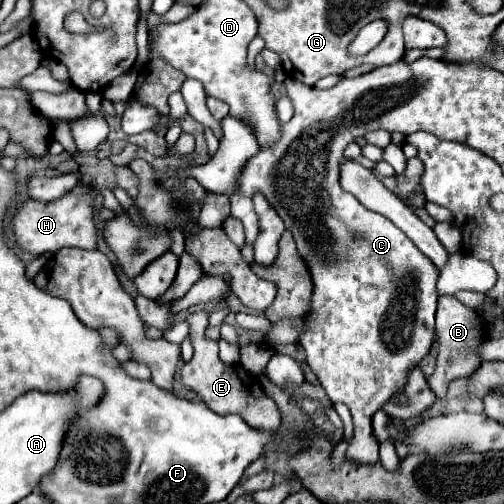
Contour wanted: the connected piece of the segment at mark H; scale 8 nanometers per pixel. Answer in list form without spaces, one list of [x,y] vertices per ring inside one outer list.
[[[76,186],[72,192],[64,194],[62,198],[54,202],[38,202],[30,200],[26,202],[18,214],[14,216],[14,232],[18,244],[32,252],[32,254],[44,254],[44,252],[58,252],[64,246],[76,246],[84,250],[96,248],[96,226],[94,226],[94,192],[88,186]]]

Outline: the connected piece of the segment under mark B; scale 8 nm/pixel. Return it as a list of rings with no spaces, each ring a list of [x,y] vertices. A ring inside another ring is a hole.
[[[440,296],[436,310],[436,336],[438,336],[438,360],[436,370],[430,376],[430,386],[436,388],[438,396],[444,396],[446,382],[455,378],[468,378],[481,364],[480,356],[476,354],[476,346],[484,342],[488,336],[484,328],[480,328],[480,318],[472,308],[466,308],[454,296]],[[442,376],[448,376],[442,380]],[[438,378],[438,380],[436,380]]]

